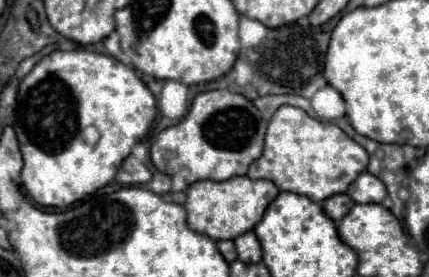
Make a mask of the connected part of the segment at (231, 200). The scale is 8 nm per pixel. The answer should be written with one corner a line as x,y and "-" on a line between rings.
247,175
231,177
227,181
195,181
187,189
187,223
193,231
203,233
215,241
221,239
235,239
247,231
251,231
259,219
263,217
263,211
275,199
279,189
269,179
249,179

